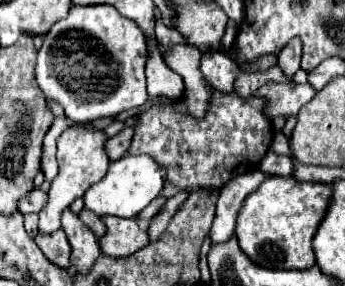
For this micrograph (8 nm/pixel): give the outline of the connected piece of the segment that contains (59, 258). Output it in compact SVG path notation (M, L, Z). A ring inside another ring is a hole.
M59 229L55 233L45 233L45 235L37 233L35 243L51 263L55 263L55 265L59 265L63 269L69 269L71 249L69 249L69 241L67 241L63 229Z

